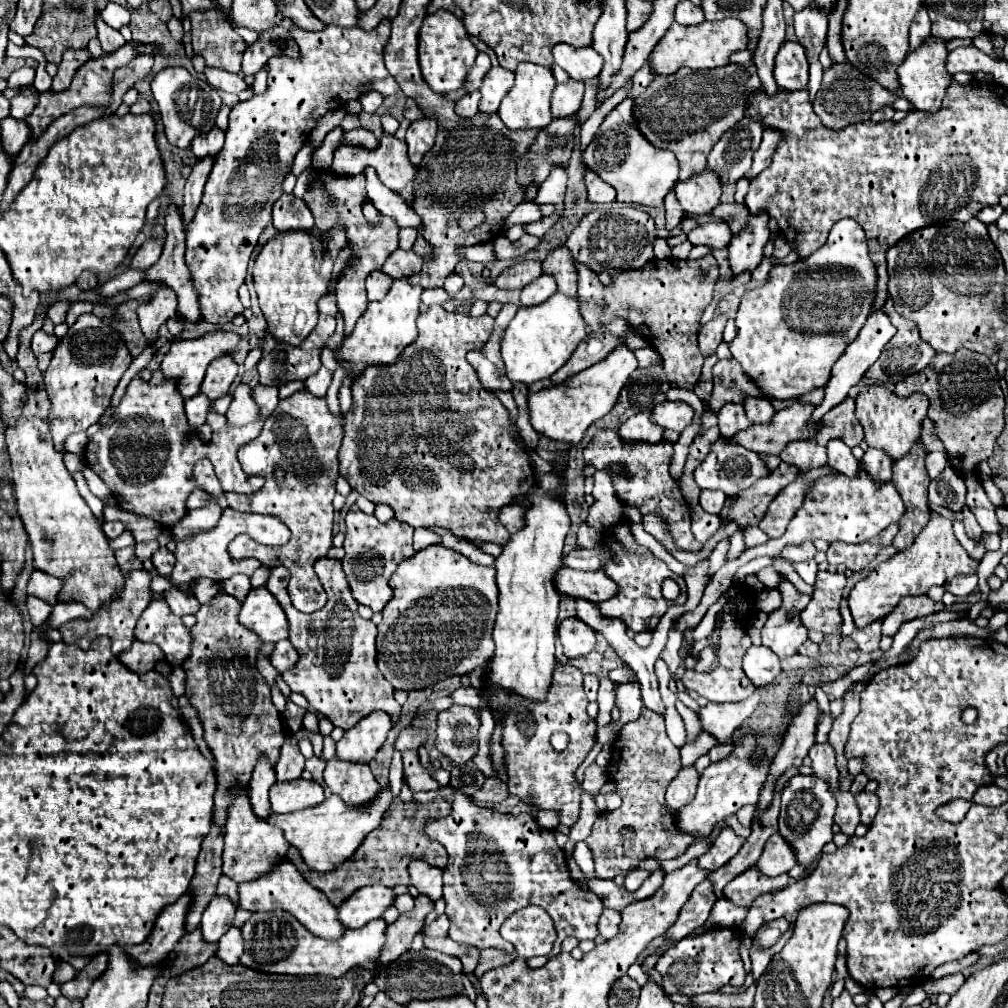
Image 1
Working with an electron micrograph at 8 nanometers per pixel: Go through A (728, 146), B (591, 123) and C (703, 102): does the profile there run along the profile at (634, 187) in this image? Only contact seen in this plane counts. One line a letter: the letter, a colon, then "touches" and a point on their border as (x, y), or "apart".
A: apart
B: touches (601, 123)
C: touches (636, 126)

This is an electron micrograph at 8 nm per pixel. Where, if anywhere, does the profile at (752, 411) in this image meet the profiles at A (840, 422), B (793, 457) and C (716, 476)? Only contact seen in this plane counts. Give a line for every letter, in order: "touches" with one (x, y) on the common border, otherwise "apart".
A: apart
B: apart
C: apart

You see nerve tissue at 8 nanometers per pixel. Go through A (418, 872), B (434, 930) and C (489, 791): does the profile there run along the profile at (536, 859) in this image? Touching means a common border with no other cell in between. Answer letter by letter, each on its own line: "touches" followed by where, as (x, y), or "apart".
A: touches (442, 883)
B: touches (448, 923)
C: touches (478, 803)

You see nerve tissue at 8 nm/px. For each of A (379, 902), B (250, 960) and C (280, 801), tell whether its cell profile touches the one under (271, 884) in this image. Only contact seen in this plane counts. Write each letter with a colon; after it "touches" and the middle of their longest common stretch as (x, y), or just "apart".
A: touches (339, 919)
B: touches (302, 924)
C: apart

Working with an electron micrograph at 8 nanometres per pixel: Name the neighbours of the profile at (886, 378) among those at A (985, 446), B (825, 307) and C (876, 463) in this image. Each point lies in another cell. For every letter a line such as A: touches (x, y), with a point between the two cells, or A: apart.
A: touches (915, 372)
B: apart
C: apart

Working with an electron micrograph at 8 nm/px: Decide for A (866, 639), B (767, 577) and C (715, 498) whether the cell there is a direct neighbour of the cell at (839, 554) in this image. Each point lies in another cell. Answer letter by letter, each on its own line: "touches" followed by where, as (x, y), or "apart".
A: apart
B: apart
C: apart

